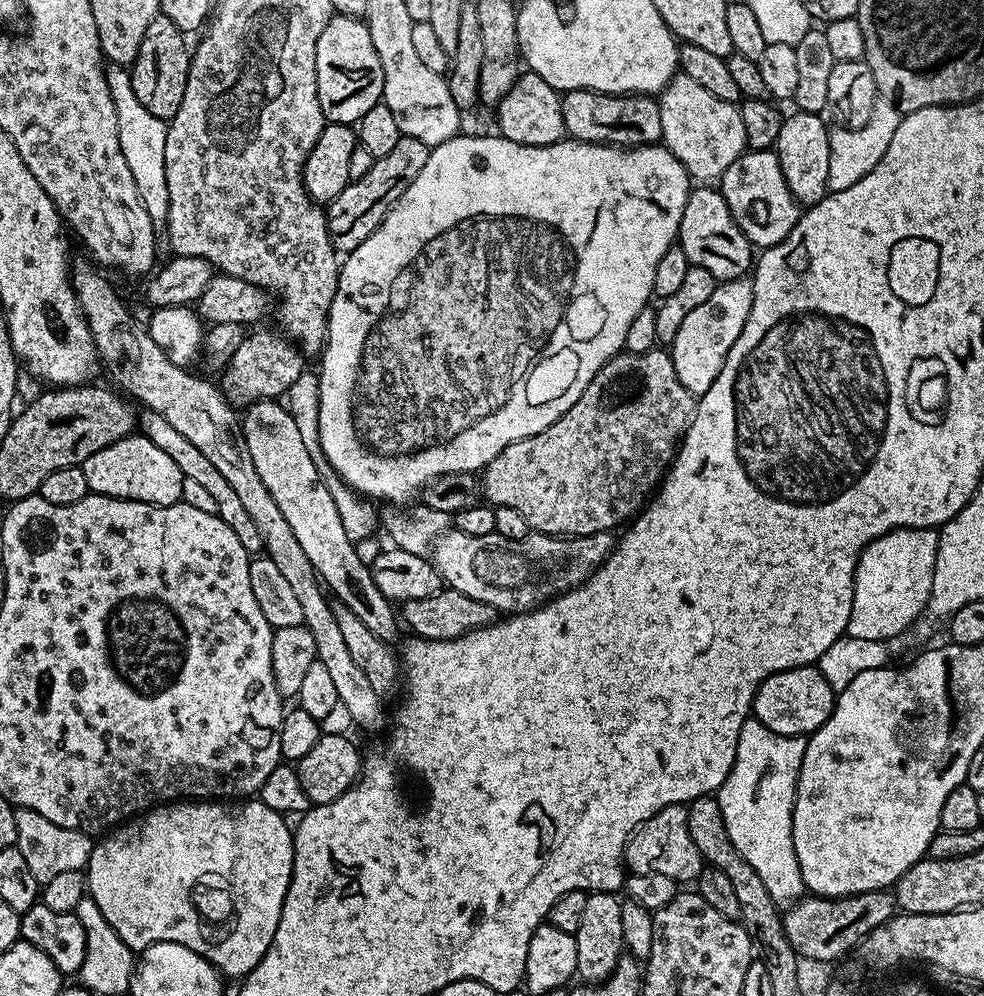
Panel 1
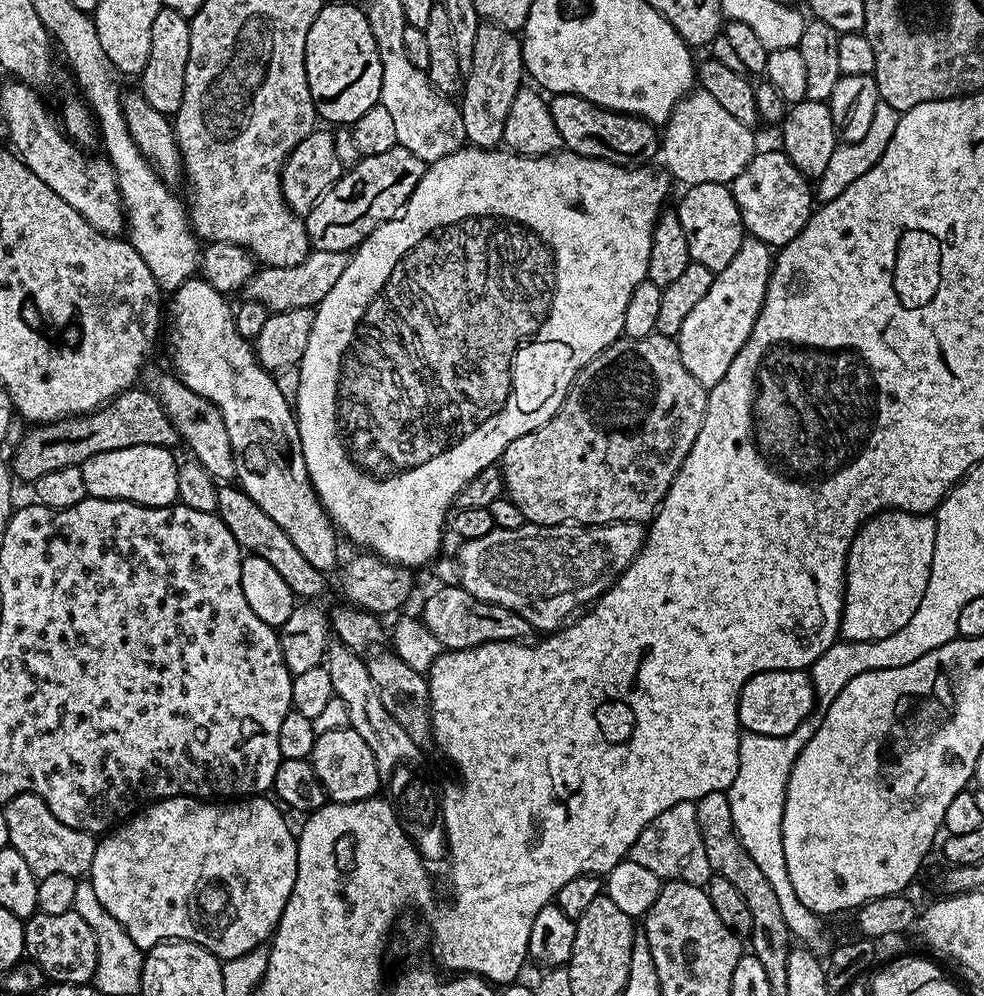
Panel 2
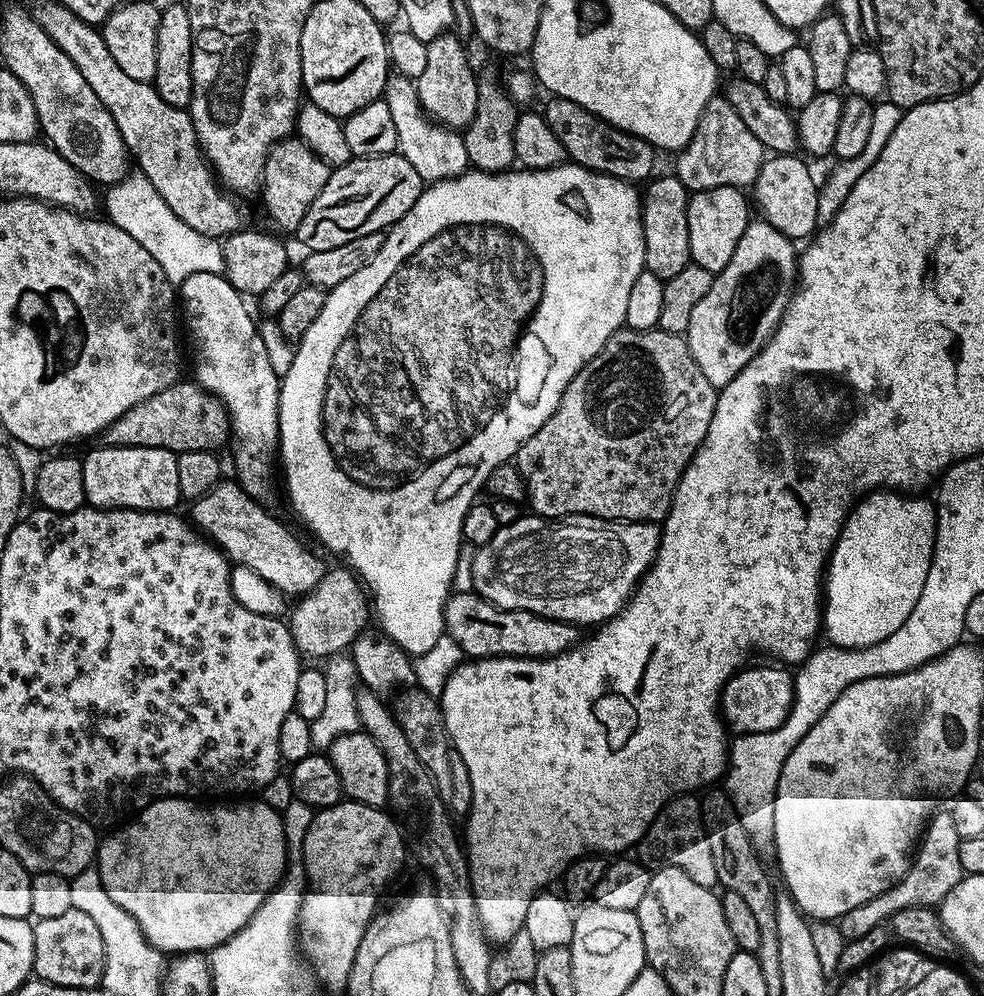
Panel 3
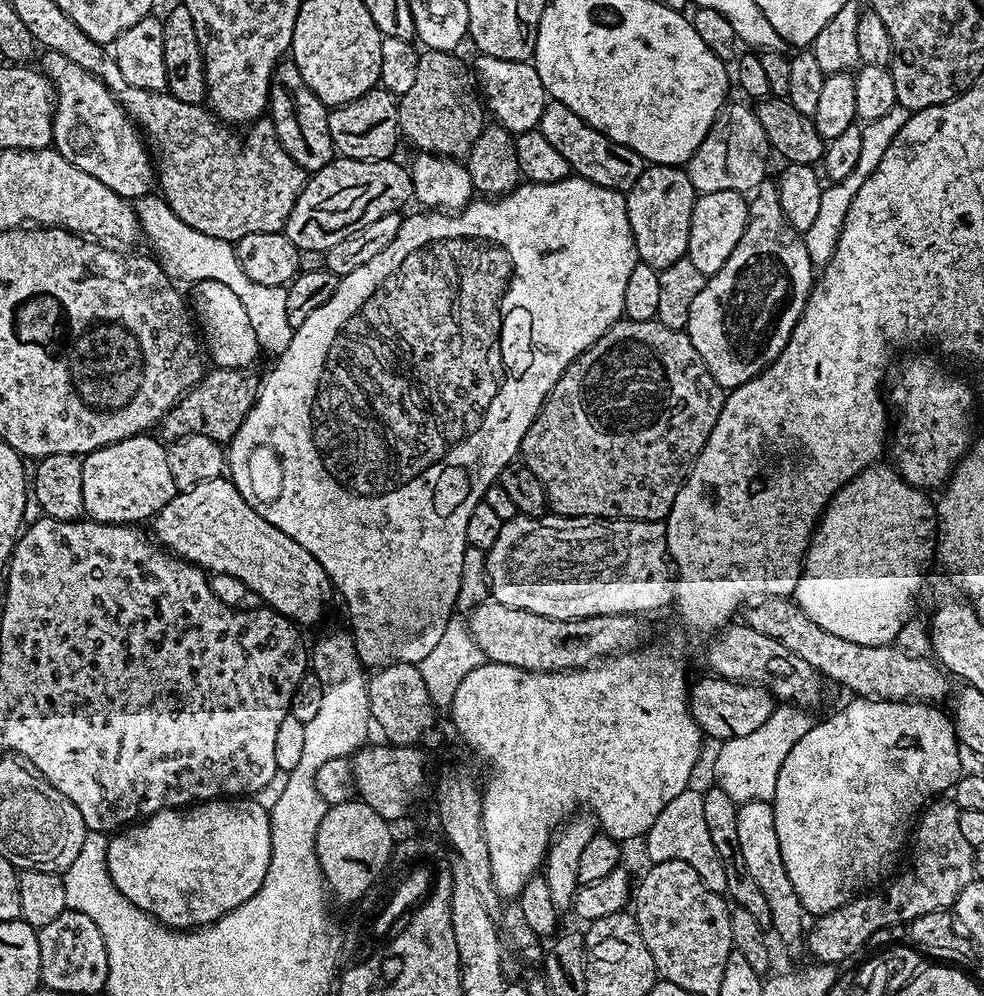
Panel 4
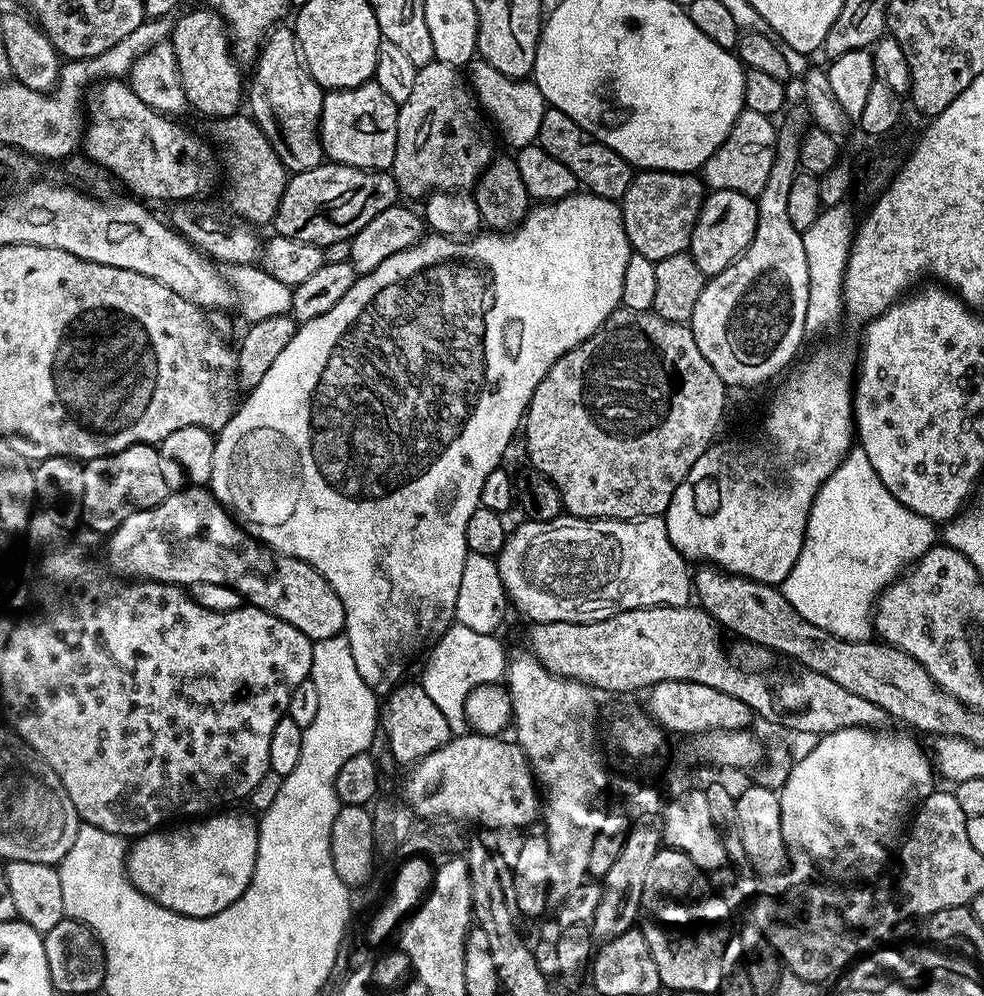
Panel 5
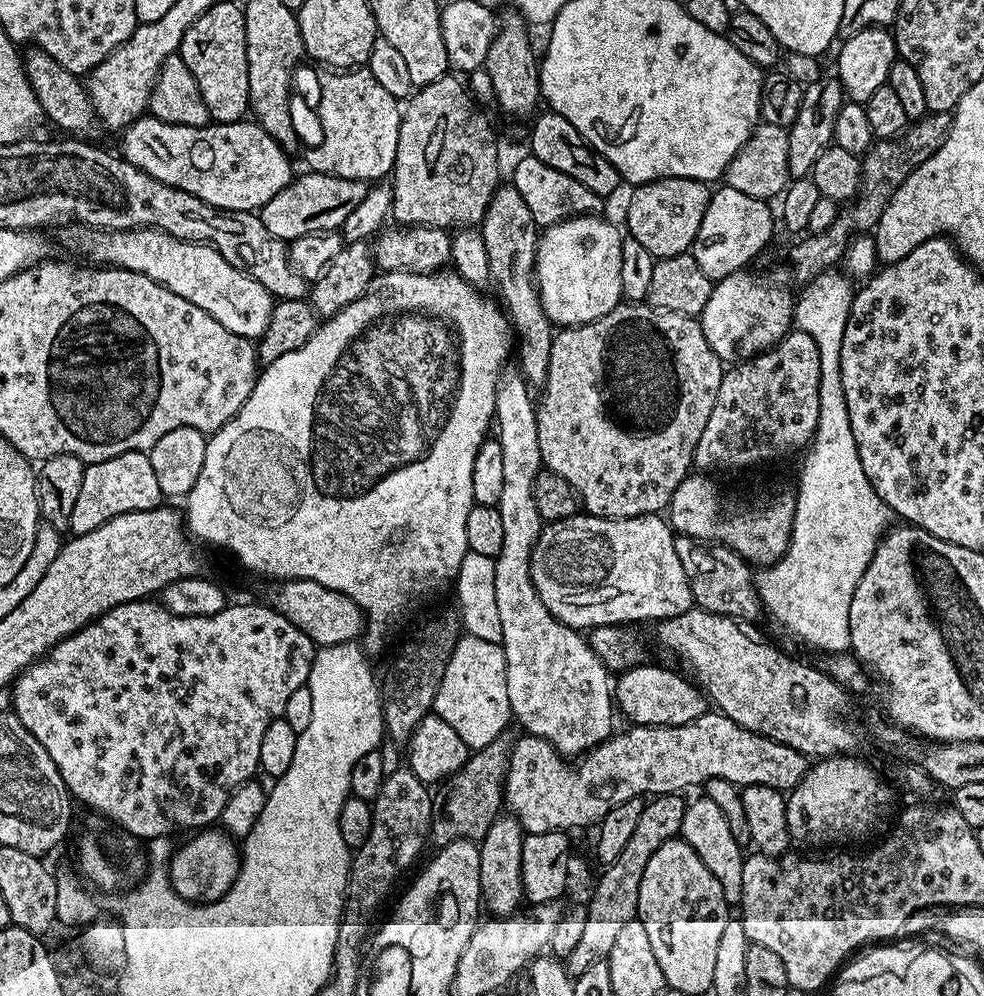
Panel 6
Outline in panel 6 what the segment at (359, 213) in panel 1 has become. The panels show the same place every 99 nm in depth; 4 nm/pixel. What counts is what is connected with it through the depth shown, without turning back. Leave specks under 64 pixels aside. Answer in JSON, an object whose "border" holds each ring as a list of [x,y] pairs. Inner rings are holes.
{"border":[[[305,171],[305,176],[297,175],[286,187],[278,190],[270,202],[259,209],[260,221],[274,234],[274,238],[291,242],[294,238],[302,238],[315,232],[335,232],[343,229],[346,218],[366,198],[369,185],[363,180],[338,178],[321,172]]]}

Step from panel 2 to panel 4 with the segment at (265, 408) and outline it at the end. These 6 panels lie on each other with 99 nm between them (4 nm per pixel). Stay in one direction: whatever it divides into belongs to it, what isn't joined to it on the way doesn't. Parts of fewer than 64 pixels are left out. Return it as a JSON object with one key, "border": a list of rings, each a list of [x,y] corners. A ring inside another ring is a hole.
{"border":[[[214,280],[193,283],[190,290],[190,308],[211,363],[218,368],[246,368],[255,365],[256,354],[261,353],[261,348],[238,296],[229,287]]]}

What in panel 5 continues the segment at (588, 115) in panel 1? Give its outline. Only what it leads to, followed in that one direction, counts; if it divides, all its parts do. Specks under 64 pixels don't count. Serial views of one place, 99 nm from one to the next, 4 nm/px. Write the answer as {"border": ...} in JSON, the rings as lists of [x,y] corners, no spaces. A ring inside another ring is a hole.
{"border":[[[548,106],[543,115],[538,143],[546,150],[546,154],[550,154],[550,158],[558,158],[558,162],[562,162],[562,166],[574,174],[577,185],[607,200],[623,200],[634,175],[632,165],[626,162],[626,158],[622,158],[622,154],[614,154],[610,146],[589,138],[576,125],[574,118],[562,114],[562,110]]]}

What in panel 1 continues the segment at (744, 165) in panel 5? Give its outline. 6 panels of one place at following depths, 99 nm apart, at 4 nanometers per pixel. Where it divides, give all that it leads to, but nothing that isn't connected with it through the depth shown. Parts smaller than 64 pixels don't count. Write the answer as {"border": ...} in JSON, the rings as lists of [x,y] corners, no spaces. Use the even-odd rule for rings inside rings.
{"border":[[[683,74],[673,76],[672,81],[659,93],[660,109],[662,110],[662,141],[665,148],[668,148],[678,158],[678,162],[684,164],[684,169],[689,177],[696,182],[716,182],[730,166],[748,148],[746,138],[746,126],[742,126],[742,114],[736,104],[722,102],[722,98],[714,98],[710,90],[705,90],[694,78]]]}

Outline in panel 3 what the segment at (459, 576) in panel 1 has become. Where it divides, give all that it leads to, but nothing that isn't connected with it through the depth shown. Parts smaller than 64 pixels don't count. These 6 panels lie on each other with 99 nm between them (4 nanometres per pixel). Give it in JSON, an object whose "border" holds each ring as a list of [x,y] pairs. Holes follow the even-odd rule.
{"border":[[[524,514],[513,524],[501,526],[490,542],[477,547],[473,589],[500,608],[526,610],[577,626],[599,626],[623,610],[645,572],[652,567],[659,545],[660,528],[652,522],[553,522]]]}

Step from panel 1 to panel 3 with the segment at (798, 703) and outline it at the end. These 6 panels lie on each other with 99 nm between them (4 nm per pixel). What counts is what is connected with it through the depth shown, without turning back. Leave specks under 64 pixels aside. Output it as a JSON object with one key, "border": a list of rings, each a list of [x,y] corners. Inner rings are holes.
{"border":[[[769,665],[764,668],[745,667],[724,684],[719,703],[720,713],[731,733],[766,733],[777,729],[788,717],[795,692],[793,675],[785,667]]]}

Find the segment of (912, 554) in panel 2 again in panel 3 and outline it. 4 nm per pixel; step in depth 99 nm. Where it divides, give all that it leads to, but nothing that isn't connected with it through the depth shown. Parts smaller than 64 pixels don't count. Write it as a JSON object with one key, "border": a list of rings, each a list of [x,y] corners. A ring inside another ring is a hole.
{"border":[[[877,490],[869,492],[849,511],[844,524],[840,528],[840,534],[836,537],[832,551],[826,561],[826,599],[822,604],[822,632],[829,636],[831,643],[837,648],[865,648],[871,644],[882,642],[882,638],[890,638],[894,630],[910,618],[914,606],[924,589],[926,574],[932,565],[932,548],[936,545],[936,508],[933,501],[919,500],[916,494],[901,494],[896,490]]]}

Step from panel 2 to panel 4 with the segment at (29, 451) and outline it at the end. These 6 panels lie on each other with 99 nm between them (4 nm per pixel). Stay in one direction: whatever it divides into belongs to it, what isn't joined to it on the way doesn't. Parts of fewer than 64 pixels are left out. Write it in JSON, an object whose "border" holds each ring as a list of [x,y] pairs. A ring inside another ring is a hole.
{"border":[[[213,367],[211,370],[205,371],[199,384],[191,388],[160,421],[159,439],[171,442],[200,432],[202,438],[214,438],[214,442],[225,446],[229,444],[234,438],[234,434],[238,434],[242,422],[246,422],[246,414],[250,414],[256,401],[256,395],[260,393],[261,377],[259,375],[256,377],[252,371],[251,367]]]}

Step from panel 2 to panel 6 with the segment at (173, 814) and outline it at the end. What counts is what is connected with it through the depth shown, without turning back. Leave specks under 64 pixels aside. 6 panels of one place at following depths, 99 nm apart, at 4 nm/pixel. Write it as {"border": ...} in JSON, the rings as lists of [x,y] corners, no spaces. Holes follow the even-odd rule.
{"border":[[[216,826],[197,831],[193,836],[196,837],[186,841],[173,854],[172,861],[167,861],[168,878],[182,898],[197,904],[210,904],[214,900],[221,900],[234,886],[236,876],[240,873],[242,852],[237,841],[227,831]]]}

